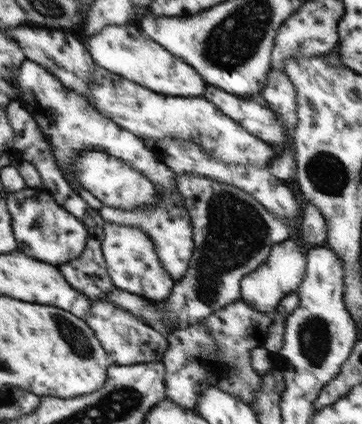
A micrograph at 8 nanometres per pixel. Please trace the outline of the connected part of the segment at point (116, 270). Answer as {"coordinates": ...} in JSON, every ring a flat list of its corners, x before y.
{"coordinates":[[104,222,102,252,107,259,107,271,119,289,153,301,163,301,171,297,176,280,171,279,169,272,161,267,152,239,139,227]]}

